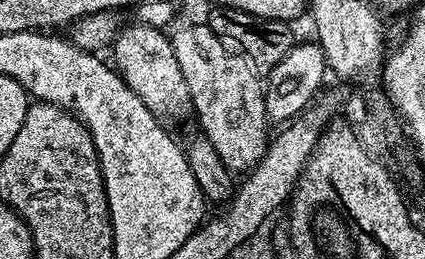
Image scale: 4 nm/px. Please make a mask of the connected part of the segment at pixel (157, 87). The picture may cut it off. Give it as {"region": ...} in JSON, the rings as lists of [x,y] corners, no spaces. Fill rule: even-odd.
{"region":[[[138,22],[124,23],[114,39],[114,67],[123,81],[149,106],[149,110],[159,120],[183,120],[192,115],[189,86],[185,86],[185,74],[181,74],[181,66],[177,62],[177,54],[173,54],[171,36],[162,28],[143,25]]]}

